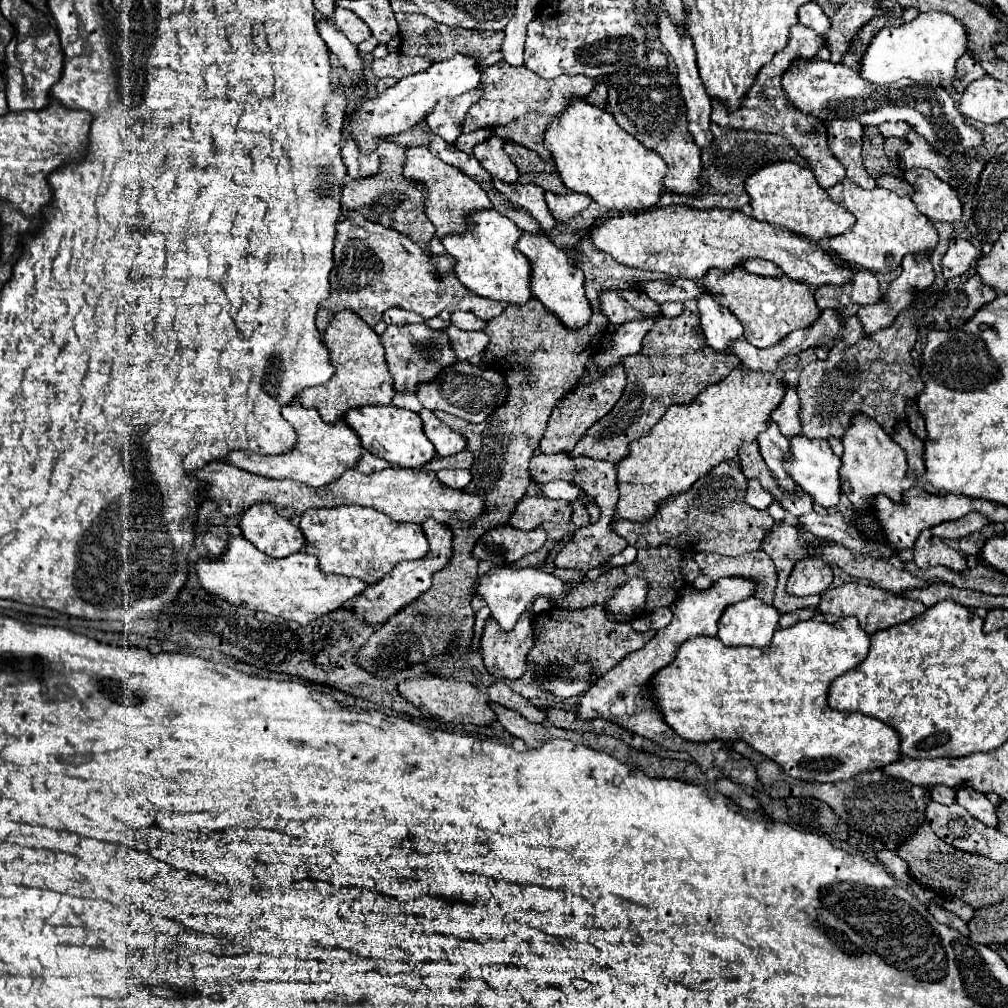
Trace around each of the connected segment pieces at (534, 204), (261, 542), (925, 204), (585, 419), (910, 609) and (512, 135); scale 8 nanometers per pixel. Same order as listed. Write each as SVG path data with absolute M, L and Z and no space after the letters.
M493 178L493 186L507 198L507 202L527 210L545 230L545 234L549 234L553 230L553 226L557 224L557 220L553 218L553 214L547 208L545 202L545 192L543 188L535 186L535 184L505 184L499 182L497 178Z
M255 504L241 518L241 532L261 552L283 558L303 548L301 530L287 518L279 516L271 504Z
M911 168L903 172L903 178L915 188L911 198L919 212L929 220L957 222L961 218L961 202L957 192L935 174L923 168Z
M611 366L603 378L595 380L589 386L577 386L573 392L565 394L557 406L551 412L551 418L547 422L547 430L539 442L539 450L543 454L555 454L555 452L571 452L575 442L585 434L585 430L599 418L603 418L621 398L625 390L625 372L623 366Z
M847 582L839 588L829 588L821 594L821 612L827 616L827 622L837 622L839 618L847 618L847 616L855 616L861 624L861 628L867 634L875 634L879 630L891 628L895 624L907 622L919 614L925 612L925 606L917 600L909 600L903 598L899 594L891 594L887 590L881 590L877 586L867 586L867 584L859 584L859 582Z
M525 114L523 118L517 118L515 122L509 122L507 126L493 128L493 134L497 134L503 142L513 142L519 146L525 146L529 150L535 150L541 158L551 158L551 154L543 146L543 134L547 130L547 124L553 122L555 116L543 116L543 114Z

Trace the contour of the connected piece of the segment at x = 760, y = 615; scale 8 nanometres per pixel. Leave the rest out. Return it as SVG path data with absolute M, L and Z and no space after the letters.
M757 598L731 604L721 620L717 638L727 646L769 646L779 622L779 612Z

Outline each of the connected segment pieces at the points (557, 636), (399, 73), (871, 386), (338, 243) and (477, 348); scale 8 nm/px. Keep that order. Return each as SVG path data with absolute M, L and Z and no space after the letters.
M589 606L583 610L551 608L547 612L541 612L533 620L533 630L535 630L535 646L527 656L529 668L533 668L535 664L567 664L567 666L571 666L575 662L591 660L597 676L611 670L627 654L643 648L655 636L653 628L647 632L635 632L635 630L631 630L631 624L627 624L627 622L621 624L621 622L607 620L601 606Z
M387 54L387 58L383 60L373 60L371 70L377 78L385 78L385 76L393 76L397 80L423 72L427 70L427 66L431 66L431 60L423 58L423 56L405 56L405 54Z
M905 308L897 314L891 328L887 326L875 334L863 334L857 314L849 314L827 360L807 364L799 376L795 390L801 402L801 434L807 438L841 440L857 412L873 418L887 434L893 434L899 422L907 422L907 402L917 400L919 392L923 392L921 374L913 366L911 348L915 346L919 326L931 324L933 316L929 312Z
M351 212L351 216L347 220L337 222L337 238L335 238L335 246L333 246L333 256L335 256L335 266L329 276L331 294L325 302L321 302L321 308L317 312L317 328L321 334L329 326L335 312L339 312L343 308L355 310L373 328L383 318L383 312L389 308L413 310L413 312L421 314L423 318L439 316L439 312L443 312L443 310L447 310L447 312L465 310L465 312L473 312L481 320L489 320L493 316L499 316L507 306L501 302L491 302L489 306L459 306L459 300L469 298L471 292L455 278L453 264L451 264L451 260L445 258L447 254L441 254L441 256L429 254L429 252L421 250L419 246L415 246L415 242L411 242L411 238L407 238L405 234L399 234L397 230L385 228L377 222L369 222L359 212Z
M449 326L447 328L447 334L451 338L451 346L457 354L457 358L463 362L467 360L469 356L475 356L475 354L481 354L485 348L487 348L487 334L481 332L481 330L475 330L475 332L465 332L465 330L459 330L457 326Z

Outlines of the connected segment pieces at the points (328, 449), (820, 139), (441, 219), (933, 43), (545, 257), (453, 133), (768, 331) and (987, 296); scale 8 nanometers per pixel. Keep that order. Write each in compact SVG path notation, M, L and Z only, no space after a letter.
M289 404L282 408L285 420L295 428L299 440L295 444L295 450L281 454L281 456L259 456L253 452L231 452L227 456L227 462L235 464L237 468L249 470L253 474L265 476L265 478L289 478L297 480L301 484L307 484L311 488L321 488L331 482L335 482L345 470L355 468L357 460L363 454L363 444L359 442L359 436L355 430L351 430L343 420L337 420L335 424L327 424L321 420L315 408L303 408L297 404Z
M801 24L791 26L791 38L789 38L787 46L781 52L777 52L773 56L773 60L759 70L751 90L743 96L741 108L735 110L735 112L729 112L727 106L721 100L711 100L713 102L711 104L713 106L711 122L719 124L719 126L731 126L735 130L753 130L753 132L769 132L769 134L785 136L799 150L799 154L803 154L803 158L807 158L807 166L811 168L815 180L819 182L821 188L827 190L827 188L835 186L837 182L841 182L845 178L845 170L829 150L825 124L821 120L813 118L813 116L805 116L799 110L791 108L785 102L785 96L783 96L783 90L781 90L781 76L793 64L793 60L797 60L797 58L815 58L817 50L823 44L825 44L823 36L815 34L807 26L801 26Z
M423 146L407 148L403 174L409 180L421 182L425 186L425 190L427 190L427 194L425 194L425 214L433 222L439 238L443 238L443 234L447 236L449 232L463 232L467 228L465 226L465 218L471 214L471 210L491 208L491 202L487 198L487 192L475 180L471 180L459 168L455 168L451 164L445 164L443 160L435 158Z
M927 12L909 24L885 26L869 42L861 62L859 76L873 86L885 86L901 78L949 88L955 78L955 62L967 52L967 34L959 20L945 12Z
M523 232L517 246L515 246L525 258L531 262L531 292L535 298L539 298L547 310L551 310L565 326L569 328L581 328L591 318L589 300L585 298L583 290L583 272L575 268L569 262L569 256L559 250L545 234L529 234Z
M477 86L475 90L469 90L467 94L461 94L459 98L453 100L443 100L435 110L427 116L427 126L439 134L445 142L453 144L457 136L461 134L461 124L465 120L467 110L481 98L483 86Z
M712 268L707 272L707 276L703 276L703 286L709 294L713 294L717 298L717 302L721 302L723 306L727 306L727 310L731 310L731 314L735 314L735 318L739 318L739 322L745 328L745 338L749 344L753 344L755 348L769 348L775 346L777 342L781 342L789 332L797 330L797 328L807 328L811 326L817 318L819 318L819 308L815 304L813 298L813 290L801 282L791 282L787 276L783 278L765 278L765 276L755 276L743 268L733 268L733 270L719 270Z
M971 276L971 278L967 280L967 284L965 284L965 296L967 296L969 302L967 302L967 308L965 308L963 314L961 314L961 322L967 322L969 318L973 318L975 312L977 312L981 306L993 302L995 296L997 296L991 288L987 290L987 286L981 286L979 282L981 282L979 276Z

